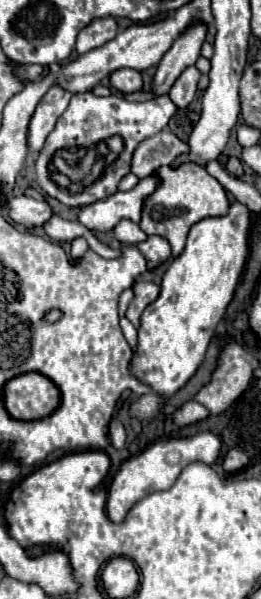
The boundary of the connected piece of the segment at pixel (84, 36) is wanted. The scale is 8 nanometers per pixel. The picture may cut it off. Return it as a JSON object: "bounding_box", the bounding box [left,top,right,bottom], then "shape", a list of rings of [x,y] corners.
{"bounding_box":[77,18,117,54],"shape":[[[113,18],[93,20],[87,28],[83,28],[77,36],[77,54],[85,54],[93,48],[103,46],[111,38],[117,36],[117,22]]]}

